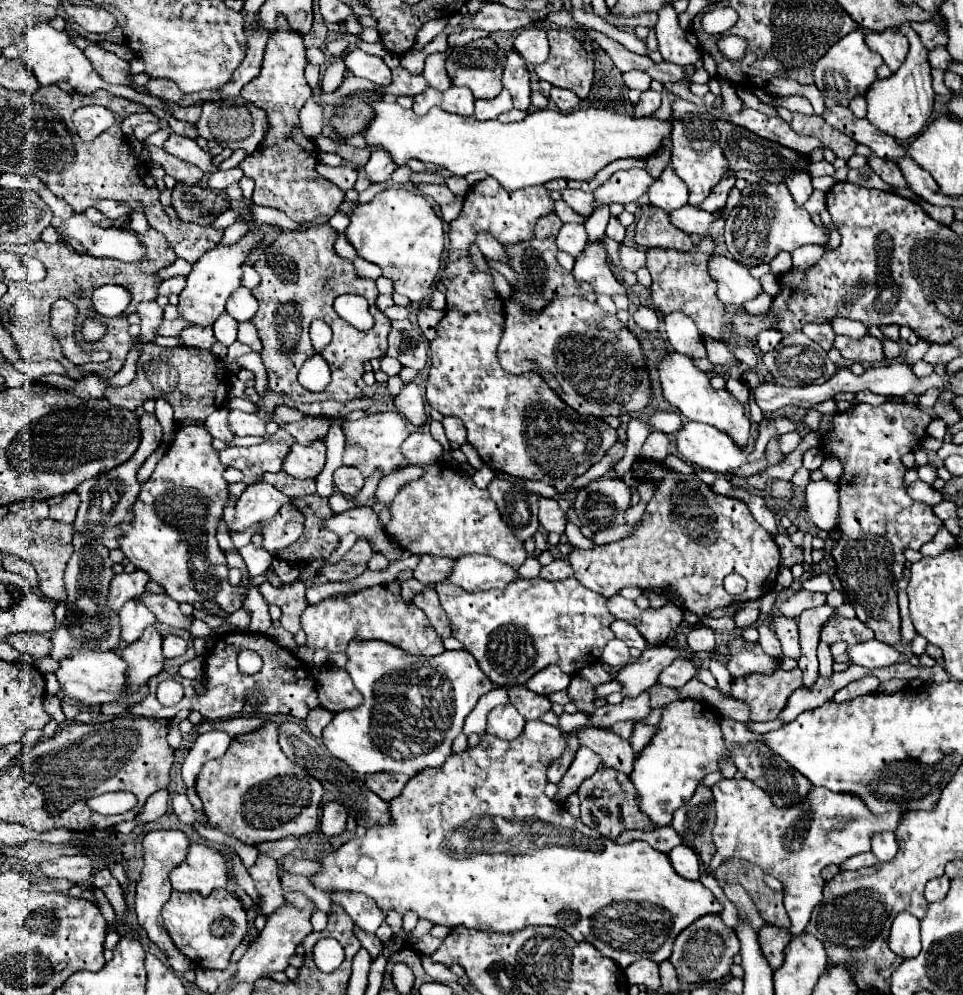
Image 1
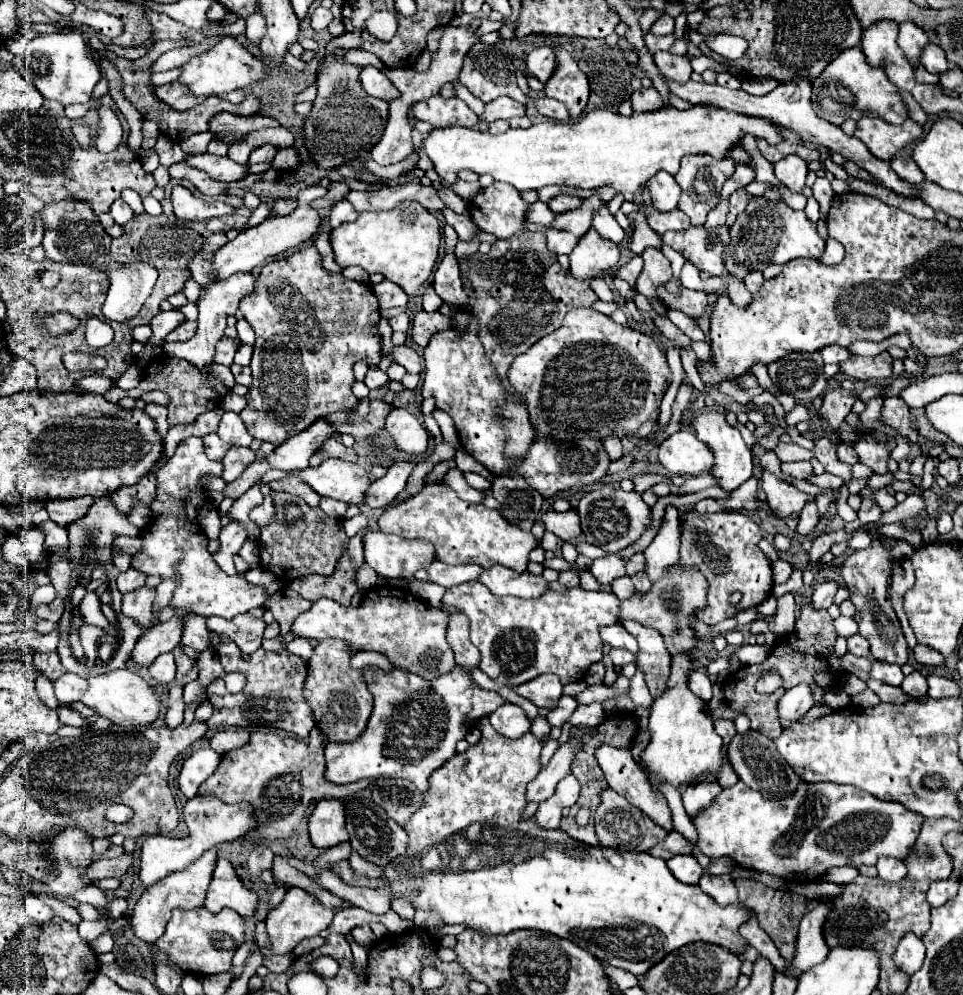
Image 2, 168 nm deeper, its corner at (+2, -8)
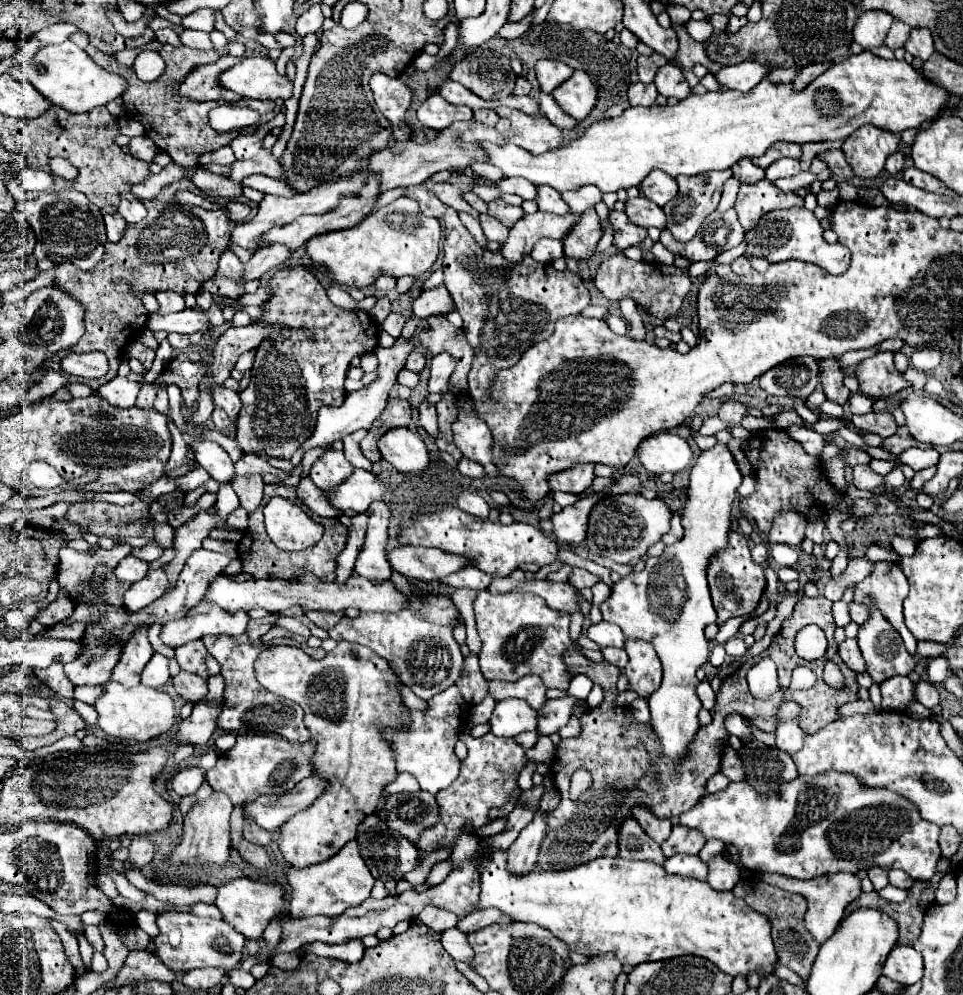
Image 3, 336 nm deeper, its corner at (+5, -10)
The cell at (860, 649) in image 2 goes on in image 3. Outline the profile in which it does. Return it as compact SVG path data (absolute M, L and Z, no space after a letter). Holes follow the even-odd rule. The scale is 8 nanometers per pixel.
M845 639L841 645L839 645L839 655L841 659L853 669L853 671L865 671L865 661L863 661L863 655L859 651L859 645L855 639Z

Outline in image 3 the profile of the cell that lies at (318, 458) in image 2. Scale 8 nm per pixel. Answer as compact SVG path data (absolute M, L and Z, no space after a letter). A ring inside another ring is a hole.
M327 449L311 467L311 481L321 487L321 489L331 489L337 483L345 481L353 473L353 465L345 459L343 451L337 449Z

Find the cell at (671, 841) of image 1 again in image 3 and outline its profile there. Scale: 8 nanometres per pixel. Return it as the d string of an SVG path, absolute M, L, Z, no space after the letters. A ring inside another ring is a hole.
M673 823L673 831L669 839L663 843L663 855L665 857L673 857L677 853L697 855L703 845L705 845L705 839L701 839L697 831L689 831L689 827L681 827L679 823Z

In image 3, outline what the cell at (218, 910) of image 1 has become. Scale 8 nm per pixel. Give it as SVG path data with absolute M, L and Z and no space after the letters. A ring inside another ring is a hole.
M167 911L157 915L157 927L159 935L153 937L155 955L173 971L189 971L197 967L223 967L229 971L241 961L245 937L223 919Z

